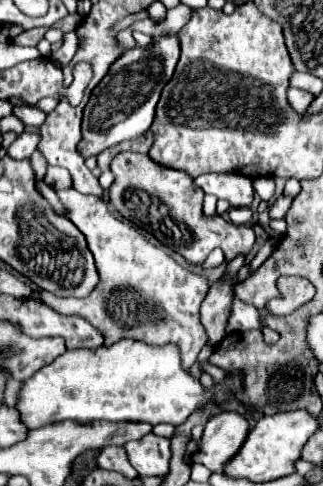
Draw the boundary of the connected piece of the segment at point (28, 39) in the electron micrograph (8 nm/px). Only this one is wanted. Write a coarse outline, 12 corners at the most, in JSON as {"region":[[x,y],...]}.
{"region":[[32,28],[16,36],[16,44],[36,46],[48,28]]}

